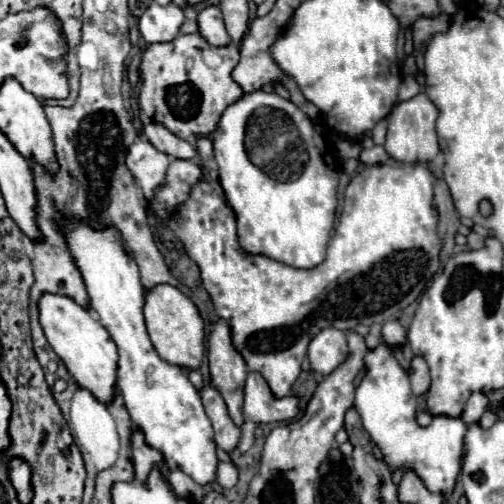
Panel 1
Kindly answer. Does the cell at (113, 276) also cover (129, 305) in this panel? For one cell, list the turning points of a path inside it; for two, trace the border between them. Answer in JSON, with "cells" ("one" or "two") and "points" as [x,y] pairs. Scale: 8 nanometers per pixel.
{"cells":"one","points":[[127,303]]}

